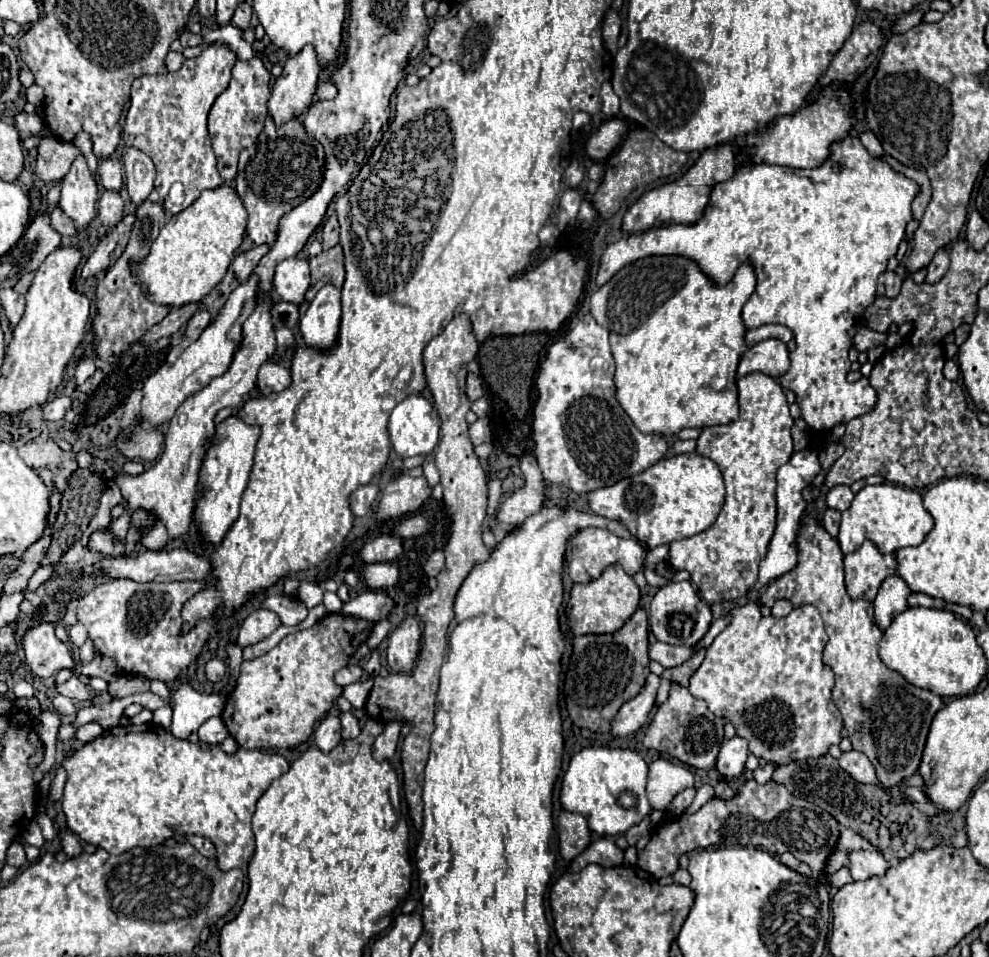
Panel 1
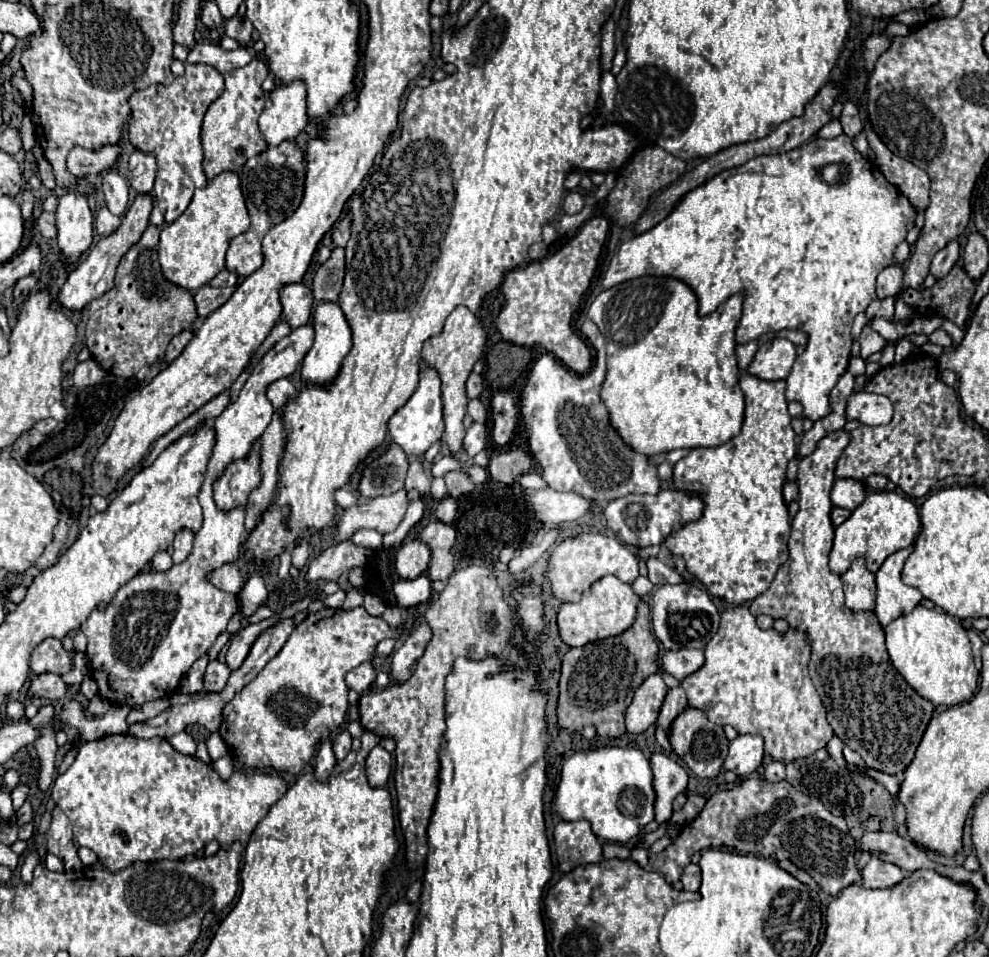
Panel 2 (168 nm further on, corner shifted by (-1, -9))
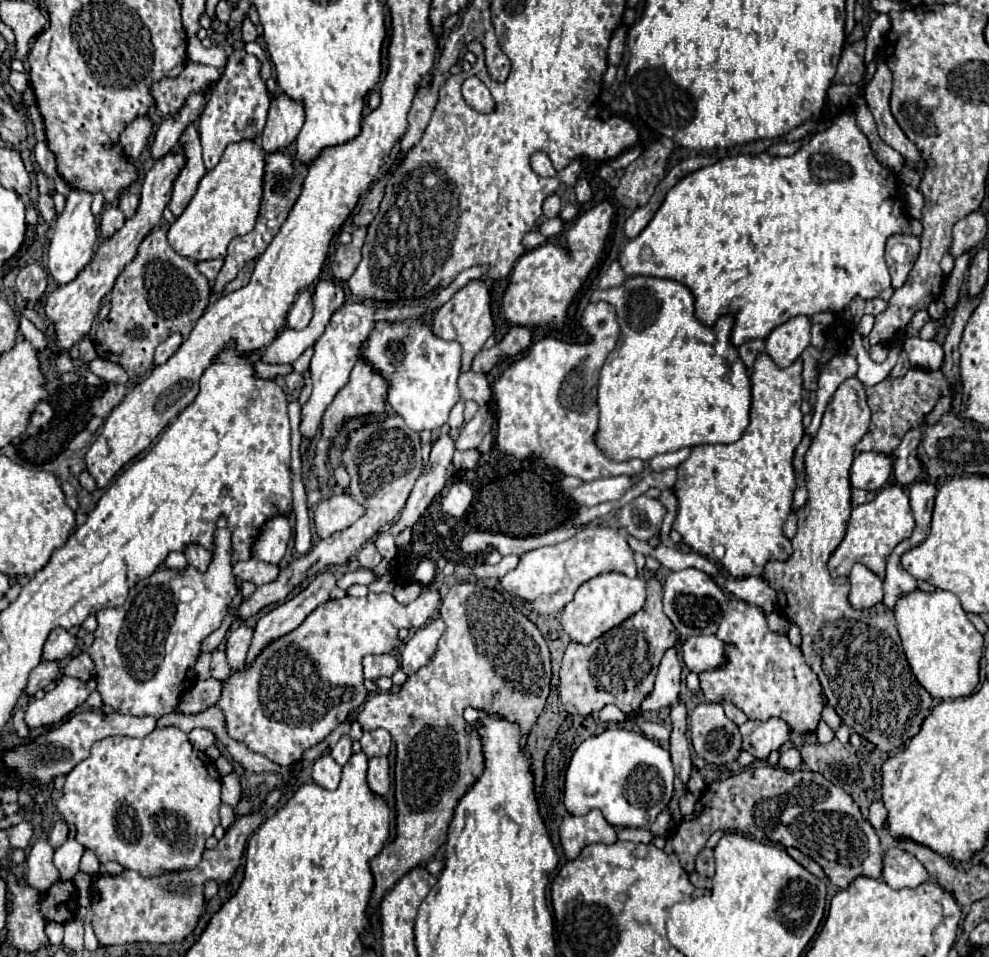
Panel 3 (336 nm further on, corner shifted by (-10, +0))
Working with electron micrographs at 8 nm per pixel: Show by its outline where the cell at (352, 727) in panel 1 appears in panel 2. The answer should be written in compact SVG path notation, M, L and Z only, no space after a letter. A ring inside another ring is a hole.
M343 731L343 733L339 733L339 735L335 737L335 741L333 741L333 751L335 751L337 761L343 761L345 755L351 751L351 735L349 735L347 731Z

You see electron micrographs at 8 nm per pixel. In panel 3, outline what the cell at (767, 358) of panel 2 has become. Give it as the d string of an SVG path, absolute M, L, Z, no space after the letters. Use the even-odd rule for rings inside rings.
M796 316L770 332L766 352L778 368L788 368L810 344L810 322L806 316Z

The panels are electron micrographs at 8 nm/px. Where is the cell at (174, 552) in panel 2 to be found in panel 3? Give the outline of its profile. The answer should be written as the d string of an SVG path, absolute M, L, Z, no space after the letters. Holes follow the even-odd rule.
M188 544L186 548L184 548L184 556L186 556L186 560L188 560L188 564L192 564L192 566L196 566L198 570L204 570L204 566L208 566L208 558L210 558L210 552L204 548L204 546L200 546L200 544Z

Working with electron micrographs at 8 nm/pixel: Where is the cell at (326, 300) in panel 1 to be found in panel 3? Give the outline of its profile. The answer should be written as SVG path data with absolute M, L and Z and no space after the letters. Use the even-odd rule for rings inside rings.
M364 302L344 304L342 308L338 308L332 314L330 324L326 326L326 332L314 344L314 356L312 356L312 362L310 362L312 396L306 402L306 406L302 408L302 422L300 422L302 436L314 438L318 434L318 424L320 424L324 410L330 406L330 402L334 400L338 390L342 390L348 384L348 376L350 376L350 372L352 372L352 368L358 360L360 346L370 336L376 322L402 322L406 318L414 318L414 316L420 316L420 314L422 312L418 308L410 308L408 304L398 304L398 306L392 308L392 306L372 306L372 304L364 304ZM346 314L352 314L352 318L346 320L344 318Z

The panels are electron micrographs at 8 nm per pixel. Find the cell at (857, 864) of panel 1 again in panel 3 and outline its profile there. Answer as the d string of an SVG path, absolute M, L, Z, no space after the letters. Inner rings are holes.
M888 848L882 858L882 880L900 890L900 888L916 888L928 880L928 872L924 866L906 850Z

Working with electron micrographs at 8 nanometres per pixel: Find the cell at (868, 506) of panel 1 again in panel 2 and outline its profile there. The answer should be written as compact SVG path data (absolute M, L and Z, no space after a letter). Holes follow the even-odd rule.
M895 491L869 493L867 499L851 513L851 517L835 529L829 569L835 575L843 575L849 569L853 559L863 557L867 571L877 573L877 569L883 565L883 561L891 553L915 543L919 529L921 529L919 513L917 513L917 507L909 499L901 497Z

